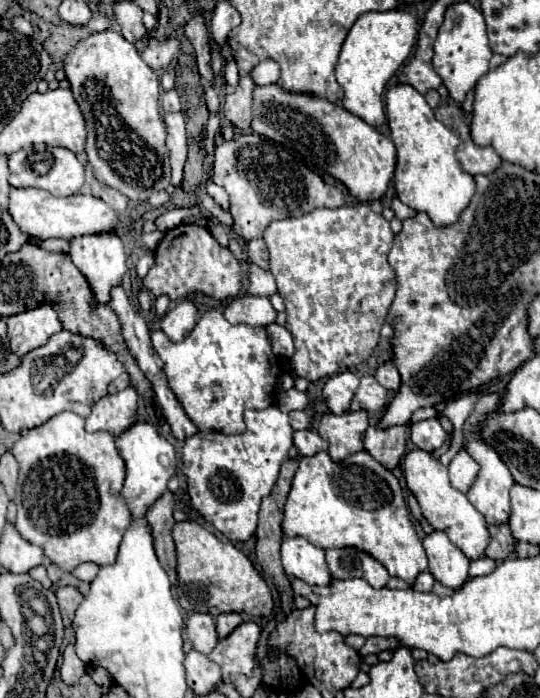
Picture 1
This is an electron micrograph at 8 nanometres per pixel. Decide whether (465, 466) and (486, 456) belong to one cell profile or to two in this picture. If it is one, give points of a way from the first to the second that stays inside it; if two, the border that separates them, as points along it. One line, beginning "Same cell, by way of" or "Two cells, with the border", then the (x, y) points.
Two cells, with the border (465, 450), (469, 452), (473, 460), (478, 462), (480, 466), (480, 472), (467, 495)

